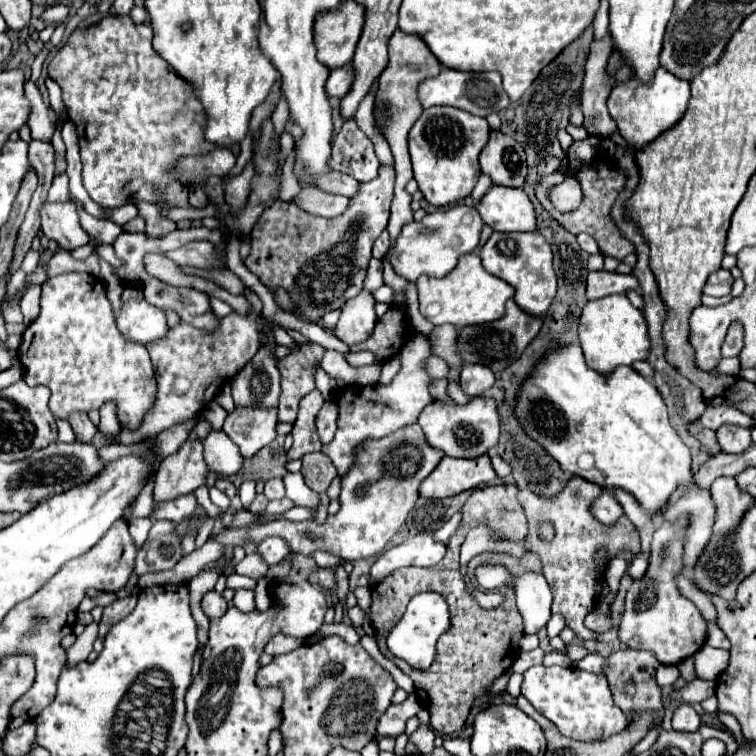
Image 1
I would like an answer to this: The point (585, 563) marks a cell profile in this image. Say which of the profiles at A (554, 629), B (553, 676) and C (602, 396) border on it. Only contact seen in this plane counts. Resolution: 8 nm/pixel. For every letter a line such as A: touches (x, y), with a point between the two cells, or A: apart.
A: touches (562, 616)
B: apart
C: touches (588, 480)

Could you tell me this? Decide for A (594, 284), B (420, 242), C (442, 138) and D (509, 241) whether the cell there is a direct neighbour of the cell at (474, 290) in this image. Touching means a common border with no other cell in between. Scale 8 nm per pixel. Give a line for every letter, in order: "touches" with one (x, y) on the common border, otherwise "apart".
A: apart
B: touches (449, 272)
C: apart
D: touches (495, 275)

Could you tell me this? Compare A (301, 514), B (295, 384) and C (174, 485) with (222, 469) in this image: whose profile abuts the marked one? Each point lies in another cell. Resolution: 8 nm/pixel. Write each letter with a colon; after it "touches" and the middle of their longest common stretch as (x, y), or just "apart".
A: apart
B: apart
C: touches (204, 458)

